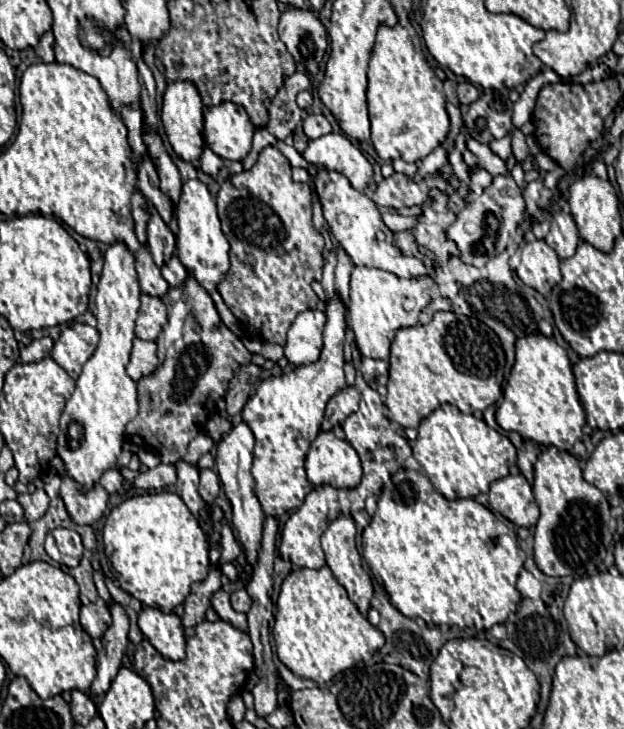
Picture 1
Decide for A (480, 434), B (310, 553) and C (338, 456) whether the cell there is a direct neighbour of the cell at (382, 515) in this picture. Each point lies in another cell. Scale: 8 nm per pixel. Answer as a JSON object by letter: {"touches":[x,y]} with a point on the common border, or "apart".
{"A":{"touches":[441,492]},"B":"apart","C":"apart"}

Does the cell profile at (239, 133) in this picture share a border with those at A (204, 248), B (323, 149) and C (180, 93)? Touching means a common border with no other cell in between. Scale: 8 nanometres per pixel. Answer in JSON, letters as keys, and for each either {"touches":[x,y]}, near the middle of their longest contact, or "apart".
{"A":"apart","B":"apart","C":{"touches":[202,128]}}

